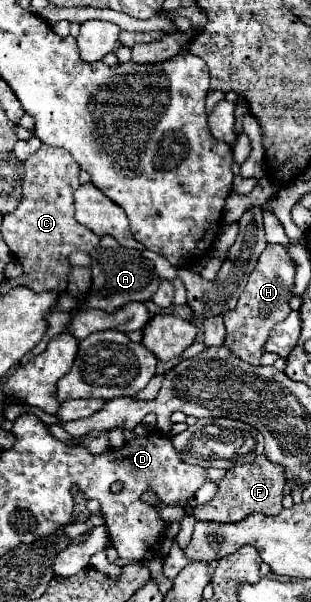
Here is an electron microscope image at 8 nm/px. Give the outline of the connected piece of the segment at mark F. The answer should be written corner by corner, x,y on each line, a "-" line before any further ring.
259,455
253,463
235,465
233,469
229,469
225,479
219,481
219,489
215,497
209,503
197,505
193,509
193,515
199,521
213,521
213,523
237,523
251,513
277,515
283,509
281,499
283,499
284,489
283,469
279,469
279,465
271,467
271,461
265,455

